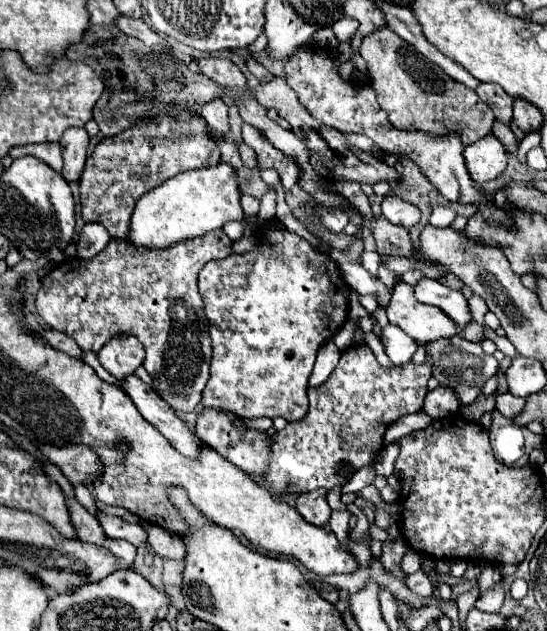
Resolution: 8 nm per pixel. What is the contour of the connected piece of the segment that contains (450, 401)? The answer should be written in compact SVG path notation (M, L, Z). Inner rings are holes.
M437 387L427 393L423 411L429 417L449 417L455 415L461 409L461 401L457 399L457 393L453 387Z

